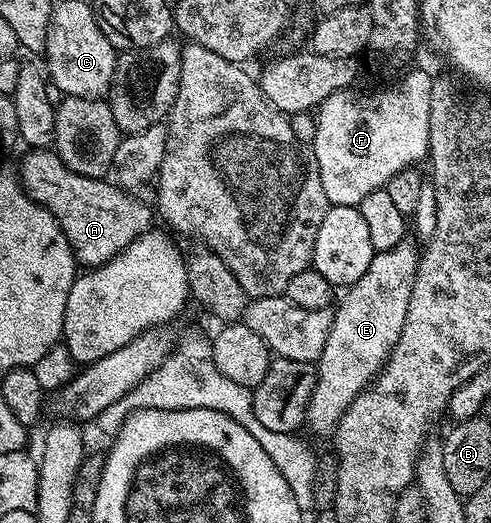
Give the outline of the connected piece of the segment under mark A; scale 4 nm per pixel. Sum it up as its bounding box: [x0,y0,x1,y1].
[22,148,155,267]

